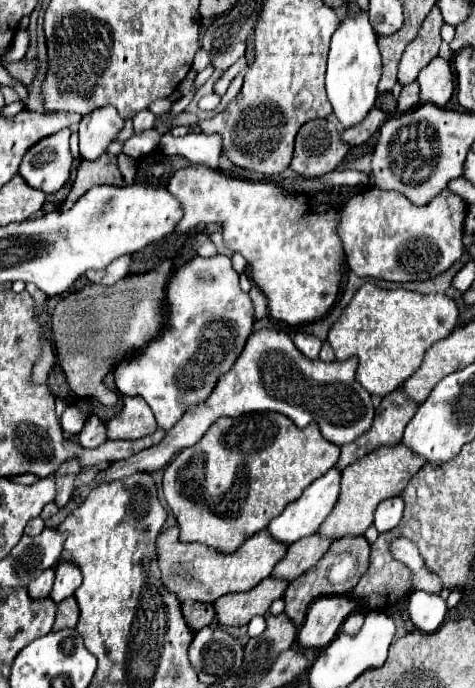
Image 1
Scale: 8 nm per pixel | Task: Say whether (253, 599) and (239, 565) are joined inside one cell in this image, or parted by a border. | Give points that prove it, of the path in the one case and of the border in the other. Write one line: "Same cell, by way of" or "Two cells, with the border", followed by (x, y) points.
Two cells, with the border (212, 603), (226, 594), (248, 592), (248, 590), (252, 590), (262, 580), (271, 577)

